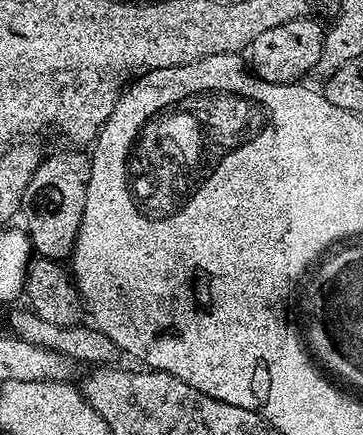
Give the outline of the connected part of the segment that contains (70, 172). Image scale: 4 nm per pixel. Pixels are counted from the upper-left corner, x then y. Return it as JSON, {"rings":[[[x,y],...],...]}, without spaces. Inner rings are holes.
{"rings":[[[67,147],[71,149],[63,149],[60,153],[48,152],[43,158],[43,162],[37,167],[37,171],[33,171],[33,179],[29,179],[29,187],[25,187],[25,195],[23,196],[23,207],[21,210],[21,217],[27,220],[25,224],[26,232],[29,234],[29,245],[32,250],[38,256],[47,257],[50,261],[58,261],[60,263],[66,262],[70,258],[71,254],[75,251],[75,240],[79,234],[79,228],[81,227],[81,219],[83,218],[83,212],[85,211],[85,195],[87,194],[87,188],[89,187],[89,175],[91,174],[91,159],[85,152],[82,153],[82,148],[79,147]]]}

